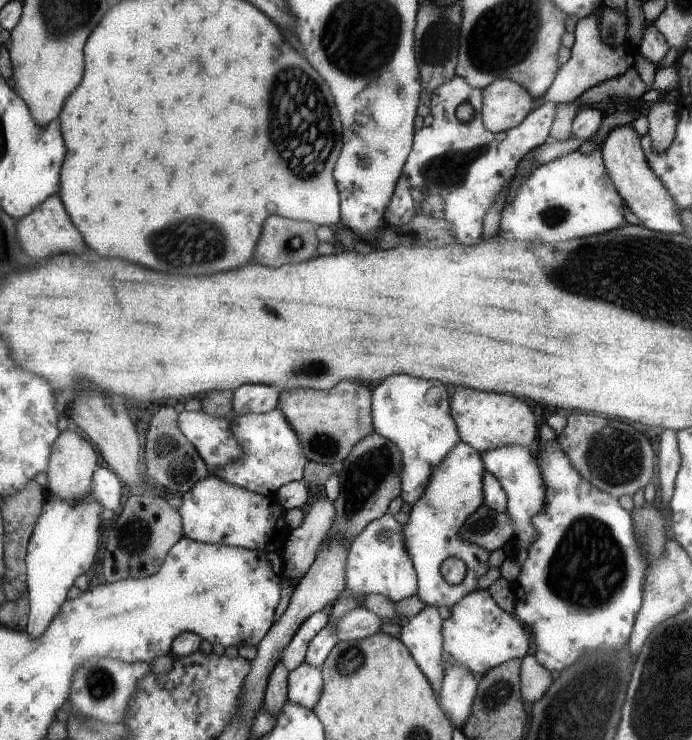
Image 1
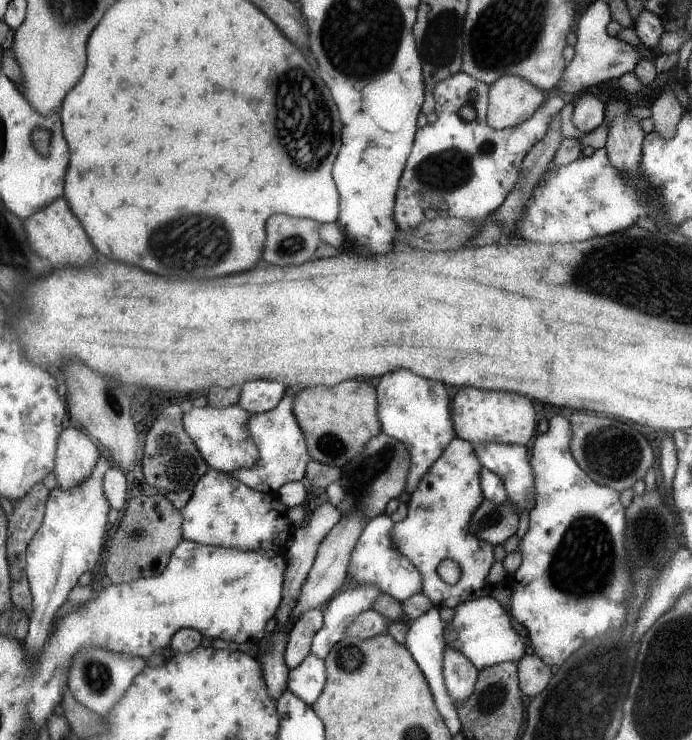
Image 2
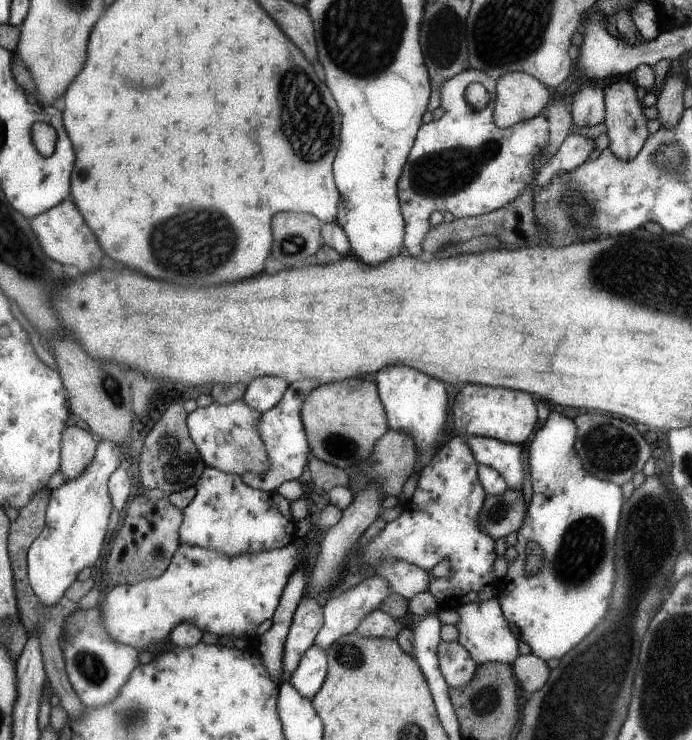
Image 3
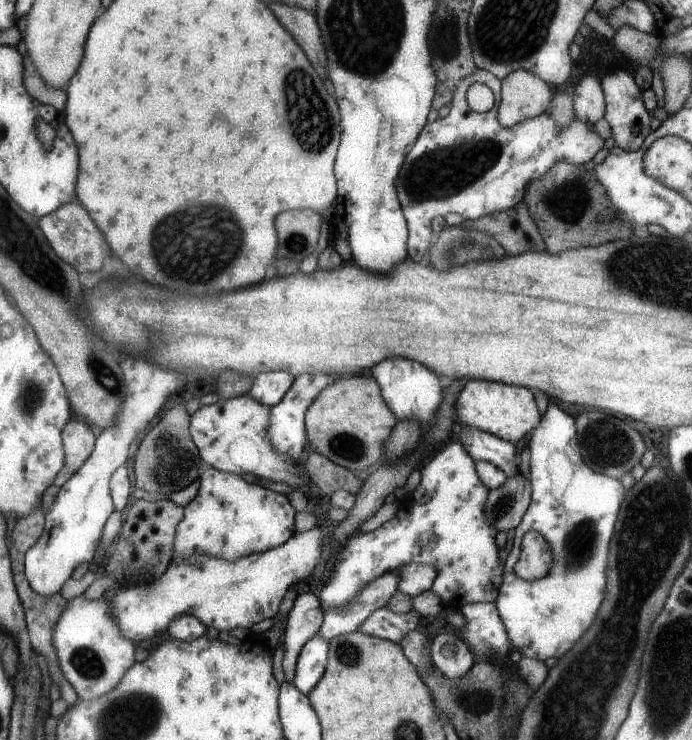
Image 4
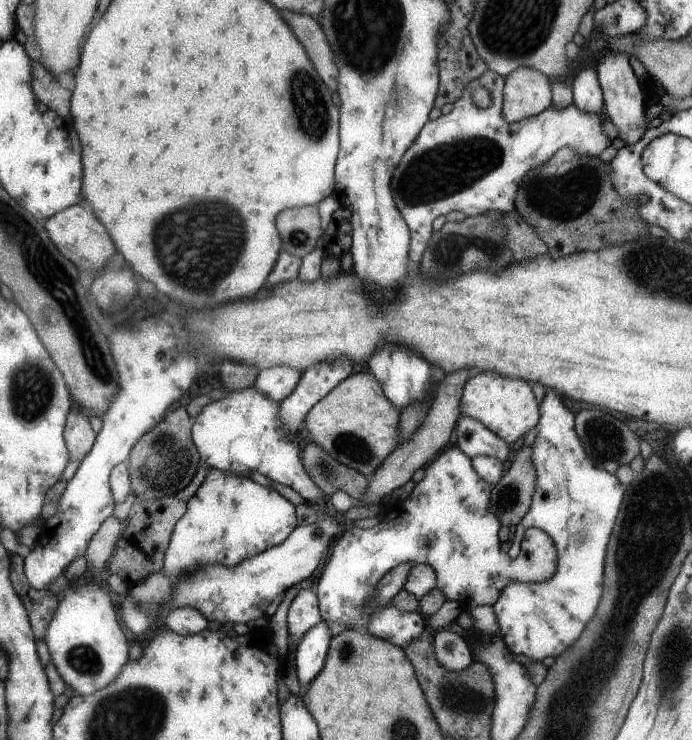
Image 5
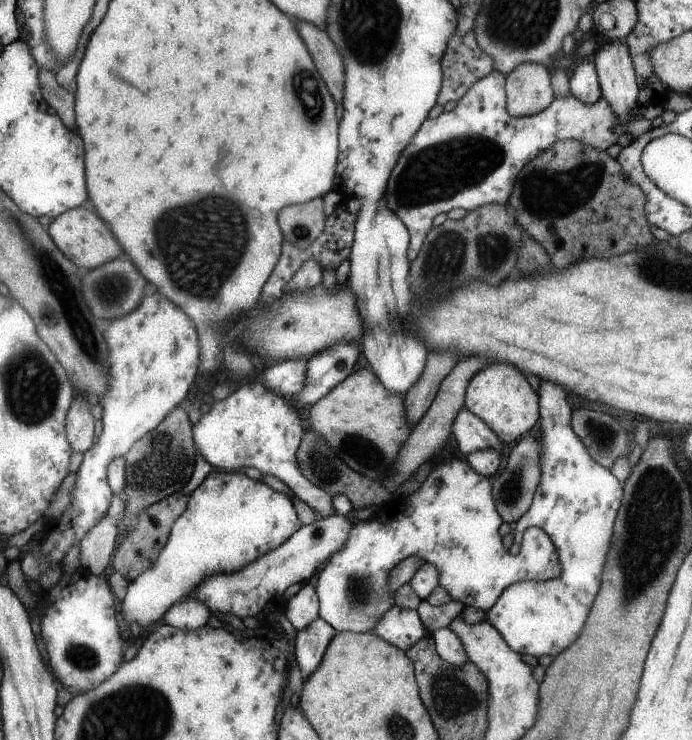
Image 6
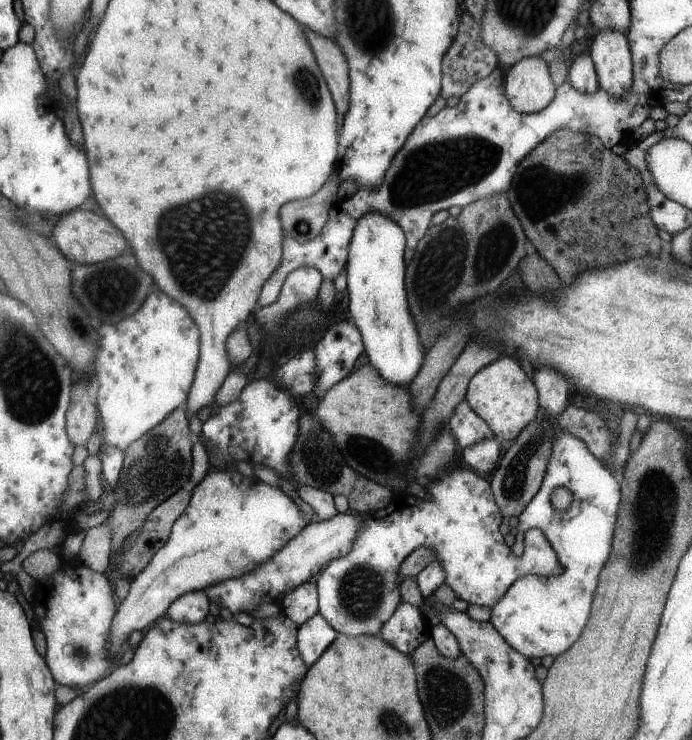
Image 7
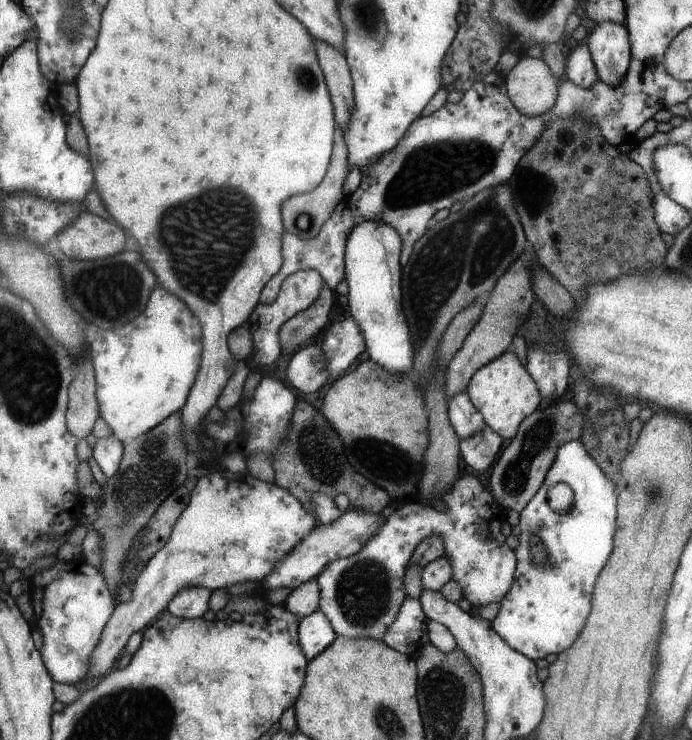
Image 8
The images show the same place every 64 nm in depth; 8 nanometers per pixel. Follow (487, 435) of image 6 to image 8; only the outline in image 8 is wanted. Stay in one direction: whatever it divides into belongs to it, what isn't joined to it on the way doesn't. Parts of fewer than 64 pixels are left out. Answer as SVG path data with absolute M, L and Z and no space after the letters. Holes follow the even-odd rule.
M467 390L455 394L447 402L447 416L449 416L449 422L453 424L459 440L473 436L475 432L483 430L483 426L485 426L485 420L481 418L477 408L473 406Z

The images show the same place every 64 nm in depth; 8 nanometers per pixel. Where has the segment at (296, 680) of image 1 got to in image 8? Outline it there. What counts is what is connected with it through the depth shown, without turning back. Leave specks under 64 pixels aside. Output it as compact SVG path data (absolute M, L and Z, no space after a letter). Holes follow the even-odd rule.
M315 610L313 614L301 618L297 636L299 636L299 646L309 662L315 656L319 656L327 646L331 646L333 640L337 638L335 630L331 628L331 622L321 610Z

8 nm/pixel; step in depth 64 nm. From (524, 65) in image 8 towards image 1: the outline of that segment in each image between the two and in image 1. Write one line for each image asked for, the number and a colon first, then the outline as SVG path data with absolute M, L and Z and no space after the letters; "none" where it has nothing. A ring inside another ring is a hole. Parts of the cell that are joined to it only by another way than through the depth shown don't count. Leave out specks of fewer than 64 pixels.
1: M495 80L481 90L479 118L487 132L497 134L517 126L533 110L533 98L511 80Z
2: M501 76L489 86L487 126L491 130L505 130L529 120L545 102L549 94L535 90L523 78Z
3: M503 74L495 82L491 120L499 130L505 130L543 114L553 98L553 90L547 90L529 74Z
4: M515 70L501 80L501 90L497 94L497 122L503 128L511 128L517 122L535 118L547 112L553 100L553 88L541 82L535 74L527 70Z
5: M517 68L505 76L501 116L507 124L537 116L553 102L551 80L537 70Z
6: M525 62L505 76L505 110L509 116L533 116L545 110L553 100L551 70Z
7: M521 58L505 70L505 98L517 114L537 114L549 106L557 88L551 84L549 64L541 58Z

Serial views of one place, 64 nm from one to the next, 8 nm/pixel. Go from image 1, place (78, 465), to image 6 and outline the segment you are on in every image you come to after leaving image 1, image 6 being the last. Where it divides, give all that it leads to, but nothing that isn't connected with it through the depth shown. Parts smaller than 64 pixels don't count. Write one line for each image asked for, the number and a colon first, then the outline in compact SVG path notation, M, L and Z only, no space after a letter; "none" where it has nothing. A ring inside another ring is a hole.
2: M65 428L57 446L55 470L51 470L57 478L57 488L73 490L73 486L81 486L85 480L91 478L97 460L97 444L91 444L81 428Z
3: M67 426L61 436L61 466L59 472L63 480L69 482L87 472L93 462L93 452L97 452L97 442L91 442L91 434L75 426Z
4: M71 418L63 428L63 450L67 452L67 468L77 472L93 454L93 432L83 422Z
5: M81 408L71 410L67 418L67 426L63 430L65 442L67 442L67 452L71 454L71 462L83 462L87 454L91 454L91 444L93 444L93 430L87 422L87 418L79 412Z
6: M75 396L67 414L67 438L75 454L87 454L93 440L93 416L89 414L89 402L83 396Z

